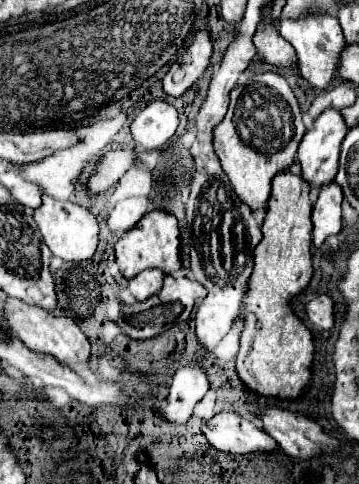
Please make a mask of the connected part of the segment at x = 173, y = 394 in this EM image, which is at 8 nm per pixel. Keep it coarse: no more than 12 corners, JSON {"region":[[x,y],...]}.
{"region":[[182,365],[162,419],[186,425],[210,383],[200,365]]}

